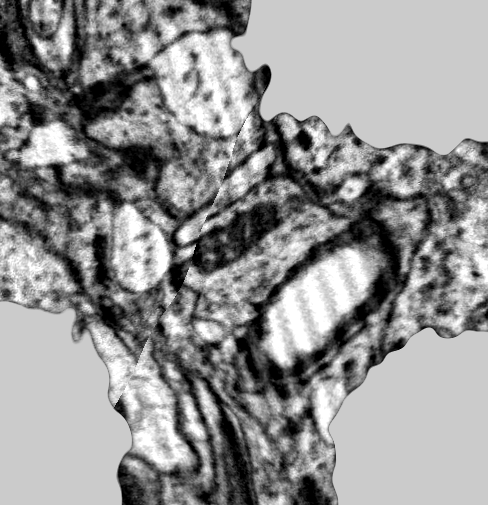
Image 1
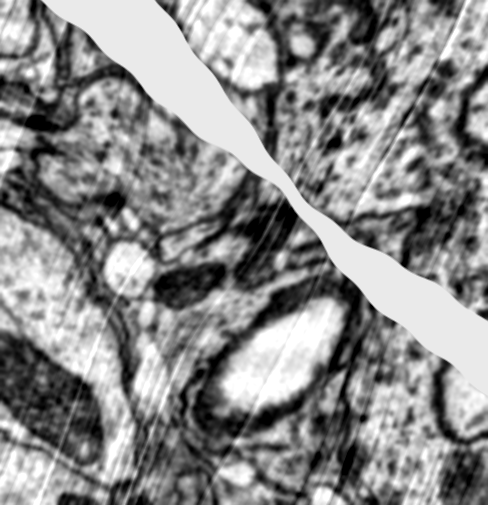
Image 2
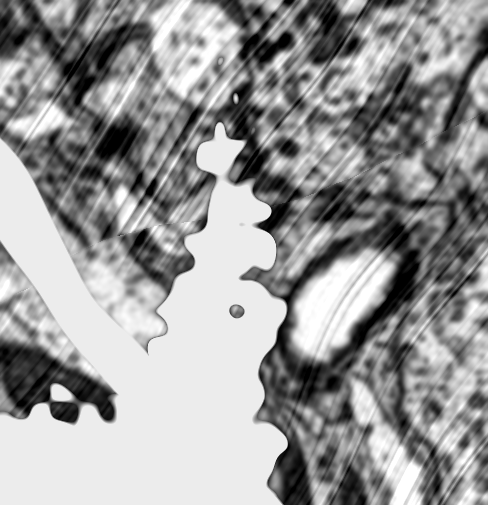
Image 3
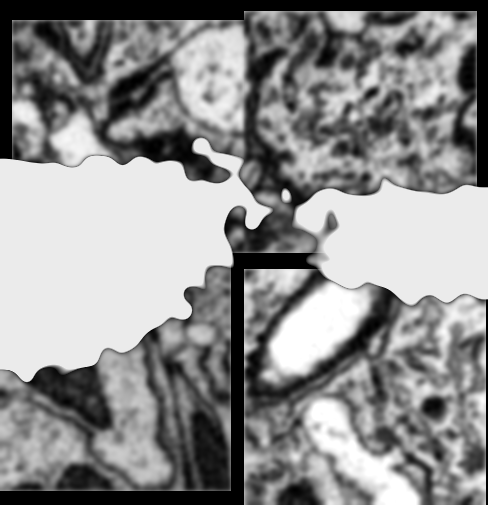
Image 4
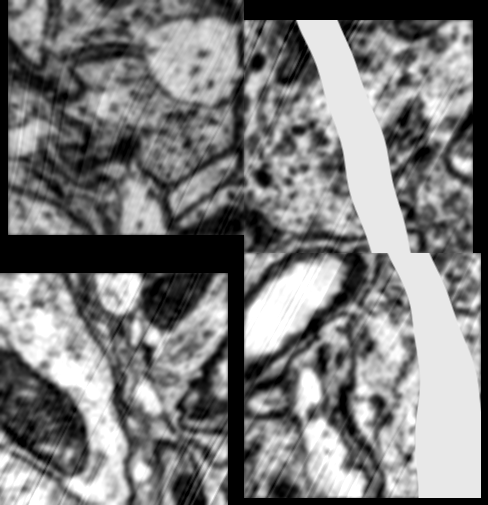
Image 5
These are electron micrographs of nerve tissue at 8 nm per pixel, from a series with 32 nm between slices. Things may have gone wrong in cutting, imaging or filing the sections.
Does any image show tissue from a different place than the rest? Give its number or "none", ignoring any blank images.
none

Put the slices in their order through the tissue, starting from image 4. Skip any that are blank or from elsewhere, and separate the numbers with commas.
4, 1, 3, 5, 2

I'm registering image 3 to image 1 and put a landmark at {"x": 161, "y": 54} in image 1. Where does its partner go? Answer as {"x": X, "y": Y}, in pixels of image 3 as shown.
{"x": 154, "y": 12}

